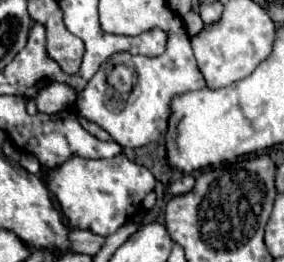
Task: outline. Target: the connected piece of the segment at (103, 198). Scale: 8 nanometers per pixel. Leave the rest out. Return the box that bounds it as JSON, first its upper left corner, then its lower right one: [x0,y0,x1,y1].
[41,154,155,236]

